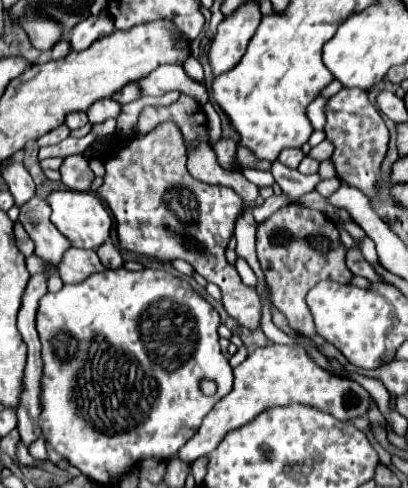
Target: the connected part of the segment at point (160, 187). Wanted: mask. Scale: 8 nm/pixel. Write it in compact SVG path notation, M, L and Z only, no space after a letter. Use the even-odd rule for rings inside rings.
M165 121L157 125L149 135L123 145L119 153L113 153L111 159L105 161L107 173L97 195L103 197L103 201L107 203L107 207L111 209L115 217L121 249L151 257L157 261L171 263L173 259L183 259L191 263L201 277L205 277L209 283L215 283L221 289L225 311L239 325L247 329L257 329L261 323L261 301L255 289L245 287L241 283L237 269L229 265L225 259L225 247L229 245L235 231L235 223L243 211L243 199L229 187L207 185L203 181L193 179L185 167L185 161L187 161L187 149L183 143L181 129L173 121Z

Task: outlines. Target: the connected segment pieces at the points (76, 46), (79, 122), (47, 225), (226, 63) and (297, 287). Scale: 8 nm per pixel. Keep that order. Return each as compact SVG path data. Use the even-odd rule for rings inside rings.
M101 11L99 15L89 15L83 21L79 21L79 25L75 25L75 29L71 31L71 49L83 51L99 37L109 35L113 29L115 27L107 11Z
M69 113L69 115L65 117L65 125L67 125L69 129L79 129L79 127L87 125L87 115L85 115L85 113Z
M31 199L21 207L19 221L35 243L35 255L43 261L59 265L63 253L71 249L71 243L57 231L57 227L49 221L49 205L43 199Z
M245 1L239 9L235 9L219 23L207 57L213 67L213 75L221 75L239 63L249 39L259 27L261 17L263 15L259 11L259 1Z
M305 205L281 207L257 227L257 257L267 277L273 305L287 317L289 325L303 335L315 335L313 317L305 303L309 289L321 279L349 283L353 277L345 265L345 249L341 247L335 223L321 211L313 211Z

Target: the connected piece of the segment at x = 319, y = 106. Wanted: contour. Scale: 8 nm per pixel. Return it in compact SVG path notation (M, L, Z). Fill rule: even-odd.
M317 97L315 101L311 101L311 105L307 107L307 117L313 125L313 129L323 129L325 127L325 101L323 97Z

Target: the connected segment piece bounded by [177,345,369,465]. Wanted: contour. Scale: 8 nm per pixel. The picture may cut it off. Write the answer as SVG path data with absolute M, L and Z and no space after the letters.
M285 345L259 347L253 351L253 355L247 355L247 359L239 367L235 367L233 373L235 373L233 391L205 415L199 431L187 441L187 445L183 445L183 449L179 449L177 457L181 461L191 465L199 457L209 457L229 431L247 425L259 413L271 407L285 407L291 403L311 405L325 413L331 413L339 421L361 417L369 409L369 393L359 383L323 371L309 359L309 355L301 347L285 347Z

